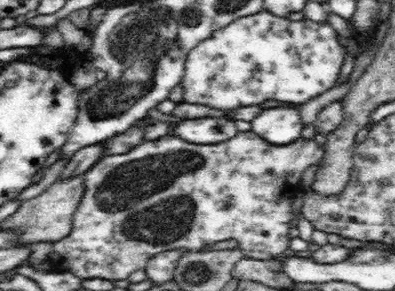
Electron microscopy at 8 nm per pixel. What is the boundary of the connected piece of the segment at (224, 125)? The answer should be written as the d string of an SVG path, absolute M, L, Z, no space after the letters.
M195 118L177 124L175 134L195 144L215 144L237 134L235 122L225 118Z

